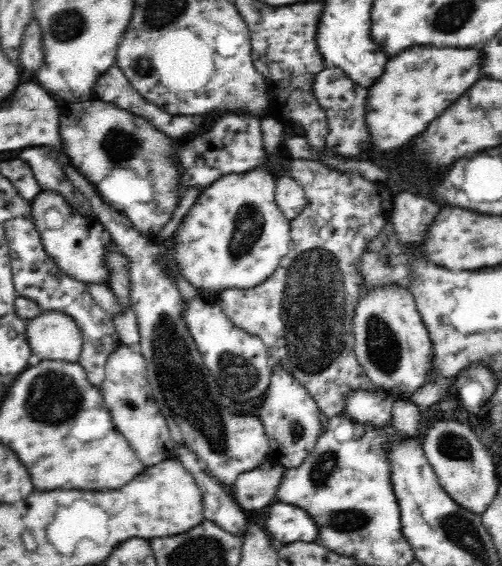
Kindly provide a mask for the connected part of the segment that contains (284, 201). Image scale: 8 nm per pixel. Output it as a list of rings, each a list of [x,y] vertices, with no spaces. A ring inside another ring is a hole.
[[[289,176],[276,179],[274,198],[279,210],[289,221],[299,217],[306,206],[302,187]]]

